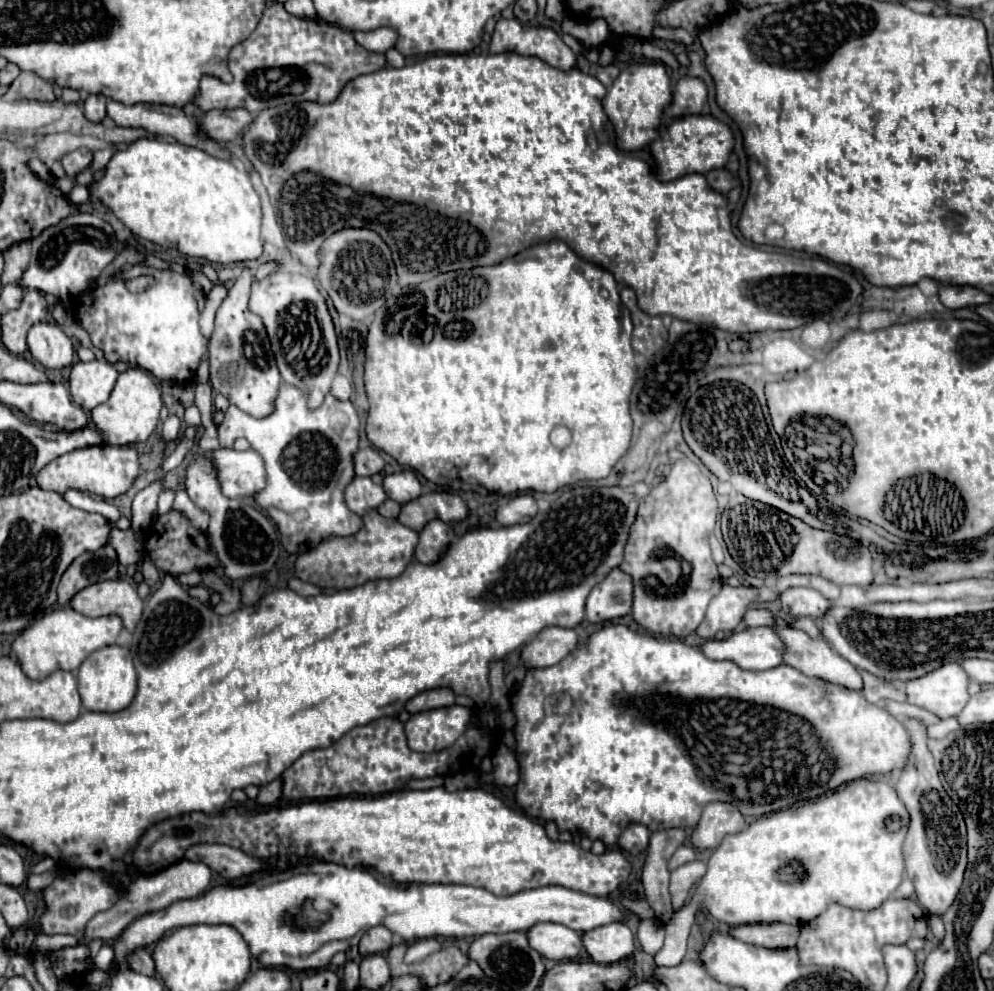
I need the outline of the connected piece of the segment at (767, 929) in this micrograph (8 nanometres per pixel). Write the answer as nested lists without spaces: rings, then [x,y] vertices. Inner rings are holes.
[[[786,923],[772,925],[740,925],[728,929],[728,935],[740,939],[744,943],[760,945],[760,947],[794,947],[798,939],[798,927]]]

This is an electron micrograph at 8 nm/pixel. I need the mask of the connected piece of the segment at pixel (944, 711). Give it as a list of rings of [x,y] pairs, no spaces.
[[[946,663],[922,679],[906,681],[908,703],[940,719],[954,717],[968,701],[968,675],[958,663]]]

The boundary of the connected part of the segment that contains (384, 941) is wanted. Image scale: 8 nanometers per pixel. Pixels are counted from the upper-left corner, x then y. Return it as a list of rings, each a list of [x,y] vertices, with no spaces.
[[[370,927],[360,939],[360,955],[386,953],[392,947],[392,933],[386,927]]]

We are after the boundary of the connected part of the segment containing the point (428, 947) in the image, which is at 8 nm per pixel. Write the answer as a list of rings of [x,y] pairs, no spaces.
[[[425,938],[418,941],[414,941],[408,947],[408,953],[406,953],[406,963],[418,963],[422,961],[426,955],[438,951],[442,945],[437,938]]]

